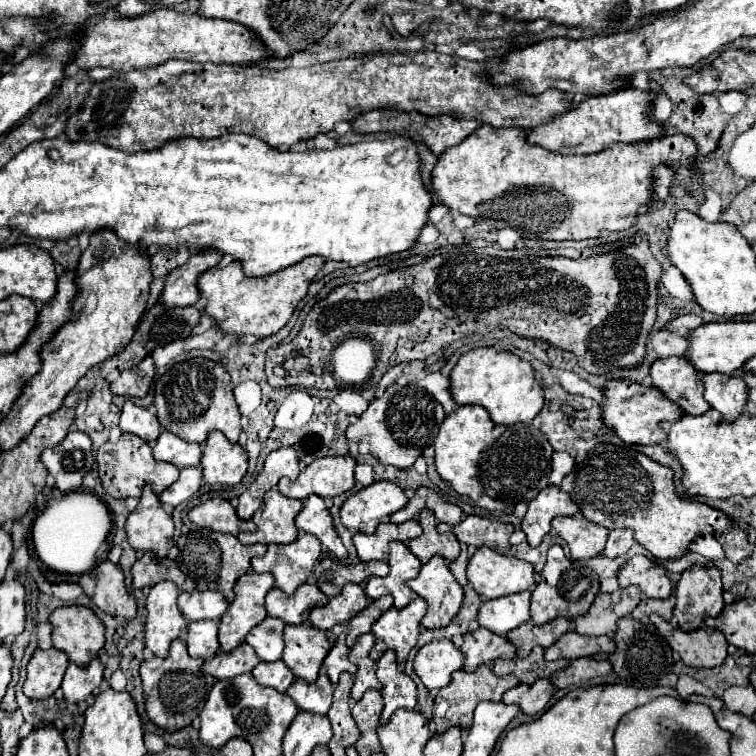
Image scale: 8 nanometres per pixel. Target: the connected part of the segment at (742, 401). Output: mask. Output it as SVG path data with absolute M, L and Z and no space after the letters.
M705 373L705 401L719 411L727 421L735 421L747 405L747 383L743 377L733 377L725 373Z

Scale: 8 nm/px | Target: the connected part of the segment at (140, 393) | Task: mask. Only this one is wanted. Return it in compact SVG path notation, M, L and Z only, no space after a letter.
M145 357L133 369L121 371L111 381L111 391L115 395L129 395L129 397L145 397L155 375L155 365L151 357Z

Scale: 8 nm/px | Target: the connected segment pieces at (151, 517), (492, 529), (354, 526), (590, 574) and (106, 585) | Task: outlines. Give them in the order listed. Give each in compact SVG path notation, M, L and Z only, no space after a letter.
M145 487L137 509L127 519L127 537L133 549L151 551L163 559L173 537L173 519L163 509L153 487Z
M469 515L459 525L455 525L451 531L465 545L475 545L475 547L487 545L497 553L507 553L513 525L503 523L503 521L491 521L491 519L477 517L477 515Z
M375 481L369 487L353 493L341 505L341 521L353 533L375 533L377 525L405 507L403 489L391 481Z
M553 545L549 549L547 563L541 571L541 581L535 587L533 597L531 597L531 623L545 625L545 623L553 621L555 617L567 617L567 619L581 617L589 611L597 591L599 591L599 579L597 579L595 571L589 569L587 565L585 565L585 569L581 569L575 561L565 557L565 551L561 545Z
M103 561L79 579L89 599L105 613L121 619L137 617L137 601L127 593L123 583L123 571L111 561Z

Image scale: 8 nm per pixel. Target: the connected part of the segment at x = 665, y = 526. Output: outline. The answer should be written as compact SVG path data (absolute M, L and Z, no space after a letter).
M599 443L593 451L579 457L573 471L563 477L561 489L571 495L587 521L607 529L633 529L637 543L657 559L679 559L697 535L731 529L731 521L723 511L677 495L673 469L635 449L613 443Z

